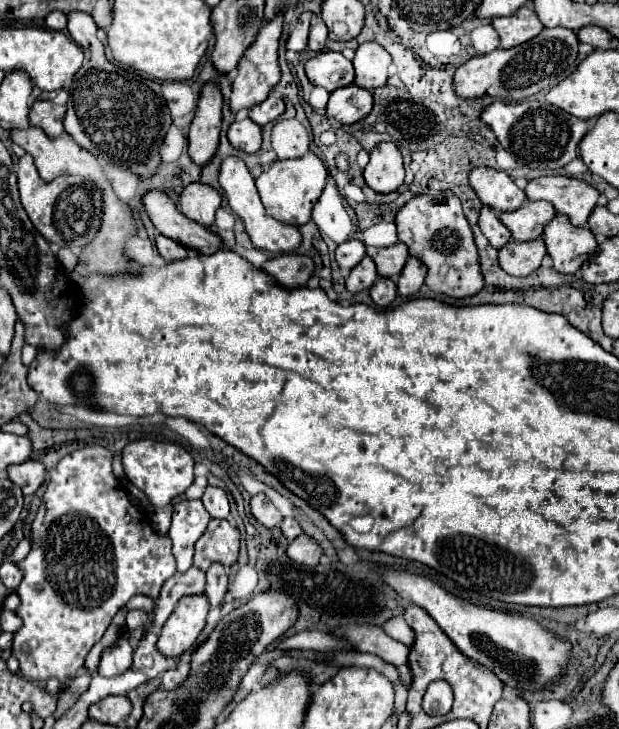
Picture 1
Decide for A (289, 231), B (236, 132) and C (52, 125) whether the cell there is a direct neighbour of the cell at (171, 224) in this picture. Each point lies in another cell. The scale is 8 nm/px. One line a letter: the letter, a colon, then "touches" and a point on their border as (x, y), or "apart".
A: apart
B: apart
C: apart

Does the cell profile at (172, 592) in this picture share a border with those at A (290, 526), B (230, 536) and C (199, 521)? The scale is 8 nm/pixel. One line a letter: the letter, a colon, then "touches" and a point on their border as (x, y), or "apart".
A: apart
B: touches (199, 568)
C: touches (184, 571)

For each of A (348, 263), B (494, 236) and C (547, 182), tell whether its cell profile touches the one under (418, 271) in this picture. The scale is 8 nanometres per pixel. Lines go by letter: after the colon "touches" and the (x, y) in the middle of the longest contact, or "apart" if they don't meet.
A: apart
B: apart
C: apart

